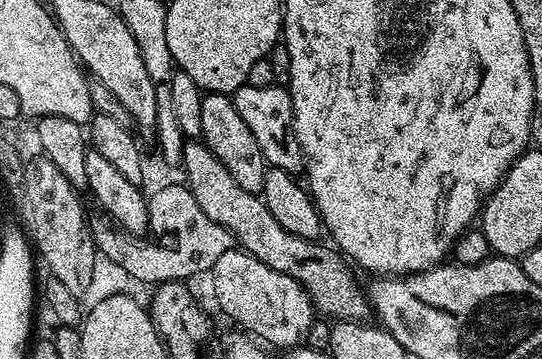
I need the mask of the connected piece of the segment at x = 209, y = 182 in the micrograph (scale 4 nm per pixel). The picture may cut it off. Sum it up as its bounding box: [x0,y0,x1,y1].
[180,140,371,323]

